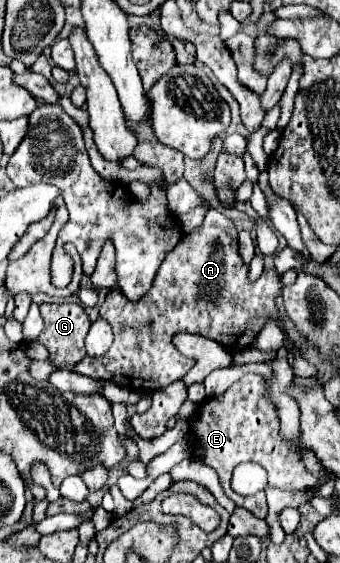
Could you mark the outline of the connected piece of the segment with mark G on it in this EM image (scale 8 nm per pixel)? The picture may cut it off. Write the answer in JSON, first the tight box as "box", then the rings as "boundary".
{"box":[38,304,90,370],"boundary":[[[40,304],[44,330],[38,338],[50,352],[58,368],[72,370],[84,356],[84,338],[90,330],[90,318],[80,304]]]}

